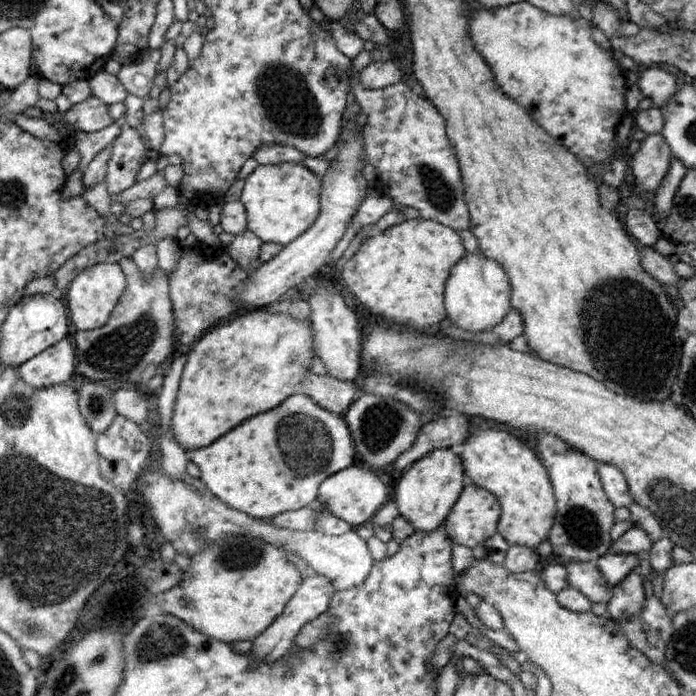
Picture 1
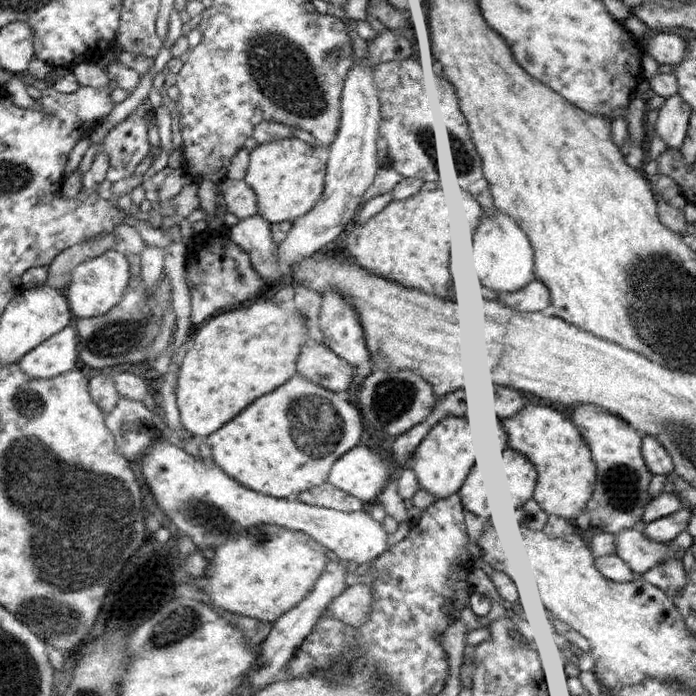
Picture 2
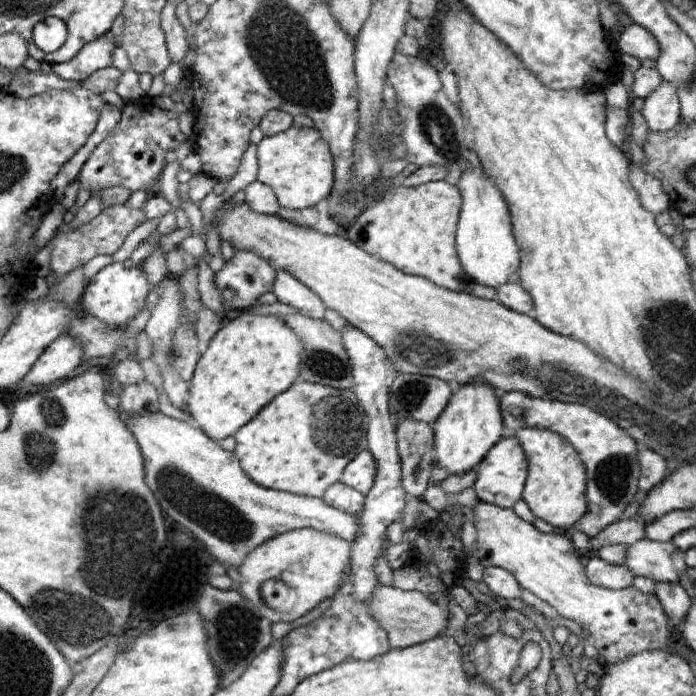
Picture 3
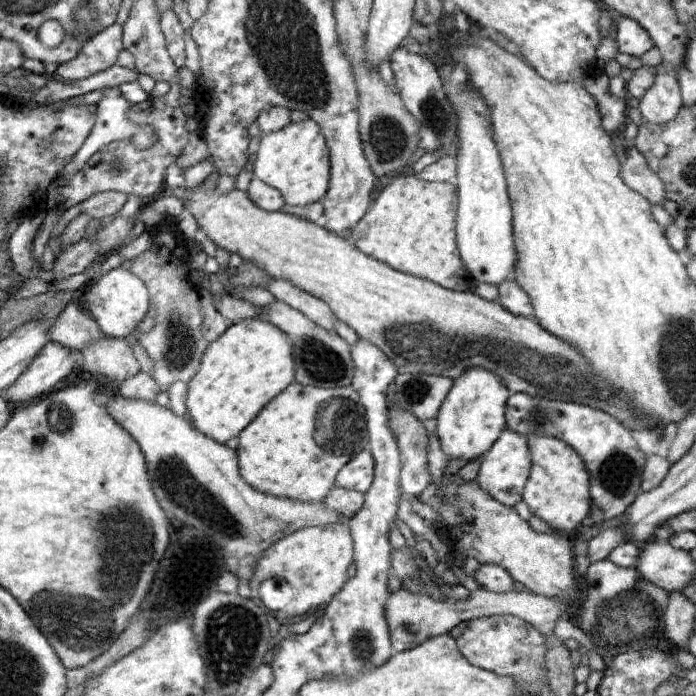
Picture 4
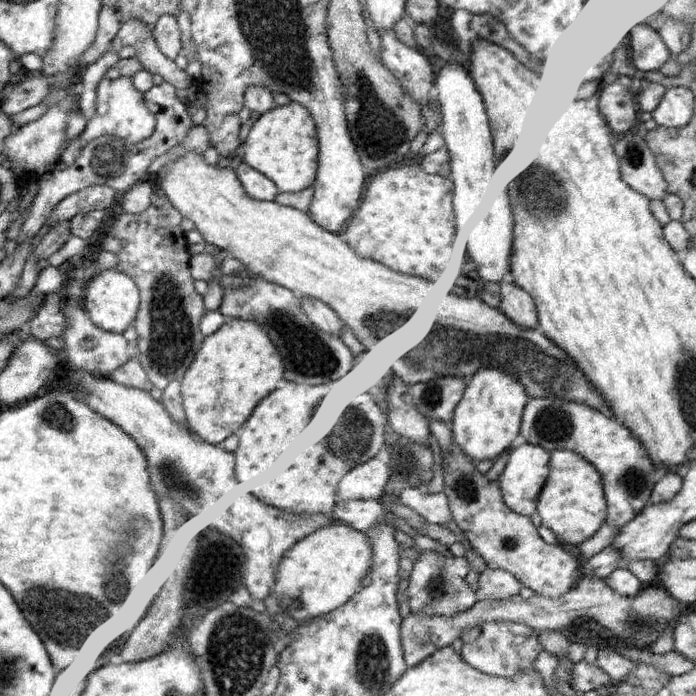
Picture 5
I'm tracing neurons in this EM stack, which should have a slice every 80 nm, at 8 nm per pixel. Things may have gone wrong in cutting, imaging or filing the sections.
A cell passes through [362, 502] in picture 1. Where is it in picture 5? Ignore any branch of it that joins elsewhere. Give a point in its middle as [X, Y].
[366, 481]

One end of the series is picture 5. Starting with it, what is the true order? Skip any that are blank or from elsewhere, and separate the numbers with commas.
5, 4, 3, 2, 1

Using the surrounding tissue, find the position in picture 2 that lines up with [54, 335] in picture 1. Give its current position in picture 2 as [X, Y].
[56, 322]

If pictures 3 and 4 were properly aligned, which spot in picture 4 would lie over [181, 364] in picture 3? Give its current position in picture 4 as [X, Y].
[181, 364]

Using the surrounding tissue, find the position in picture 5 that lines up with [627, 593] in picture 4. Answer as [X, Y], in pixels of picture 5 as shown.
[636, 600]

